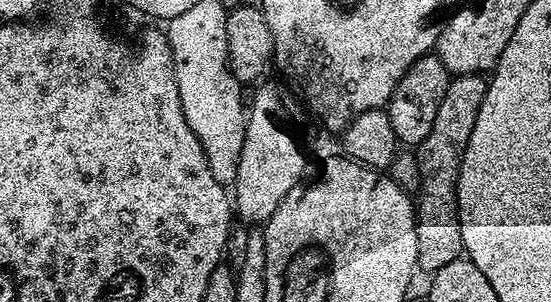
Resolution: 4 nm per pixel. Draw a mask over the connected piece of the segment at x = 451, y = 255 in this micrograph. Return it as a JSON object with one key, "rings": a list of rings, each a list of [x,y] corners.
{"rings":[[[484,75],[453,76],[447,86],[447,94],[443,94],[443,102],[439,102],[431,134],[427,134],[427,138],[416,145],[421,183],[415,193],[417,266],[422,273],[438,272],[449,262],[462,259],[465,247],[461,219],[457,217],[457,187],[463,154],[467,150],[467,142],[471,142],[471,130],[475,130],[475,118],[479,118],[479,106],[483,106],[486,87]]]}

